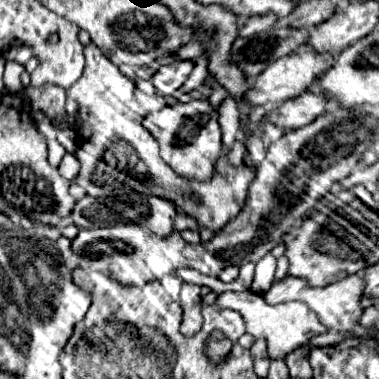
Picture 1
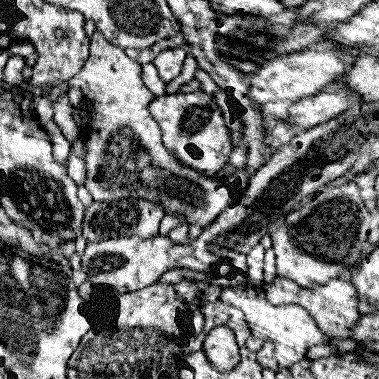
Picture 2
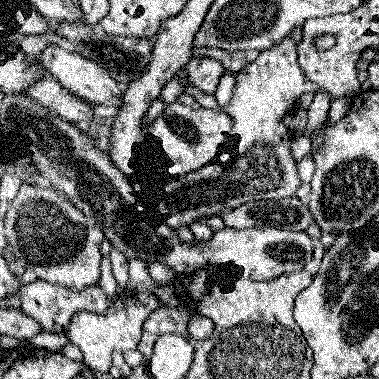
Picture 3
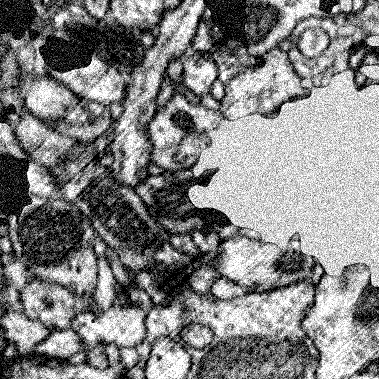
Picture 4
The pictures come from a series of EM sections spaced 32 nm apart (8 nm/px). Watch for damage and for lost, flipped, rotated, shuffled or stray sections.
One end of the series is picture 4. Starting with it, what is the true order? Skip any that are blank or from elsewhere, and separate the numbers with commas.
4, 3, 2, 1

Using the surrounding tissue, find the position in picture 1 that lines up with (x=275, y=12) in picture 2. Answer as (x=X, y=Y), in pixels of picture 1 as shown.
(x=282, y=15)

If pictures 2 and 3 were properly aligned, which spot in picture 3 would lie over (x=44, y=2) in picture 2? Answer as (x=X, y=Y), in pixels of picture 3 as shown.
(x=349, y=12)

